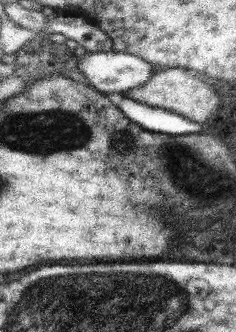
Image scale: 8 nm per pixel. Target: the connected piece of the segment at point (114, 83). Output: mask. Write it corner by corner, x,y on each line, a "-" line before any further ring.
88,52
79,62
85,83
105,95
129,92
143,86
153,76
153,65
142,58
122,52

